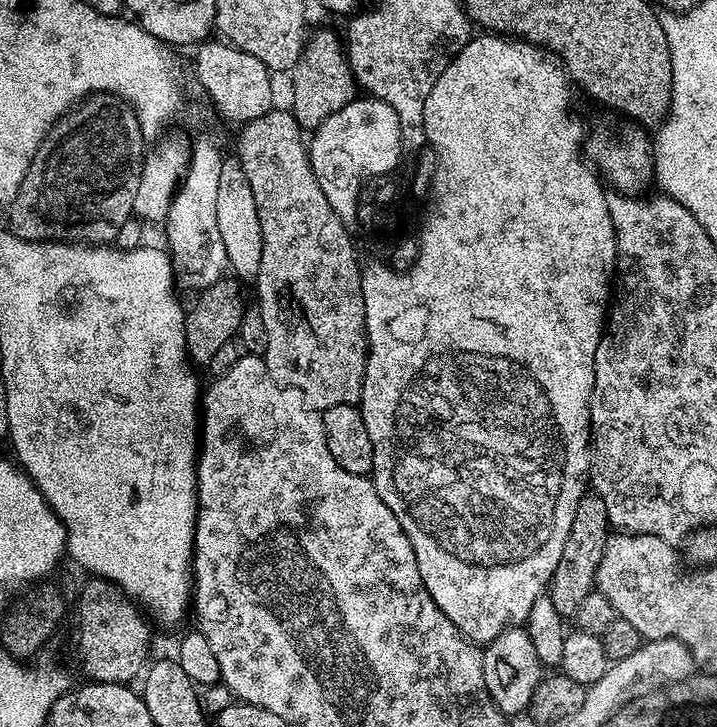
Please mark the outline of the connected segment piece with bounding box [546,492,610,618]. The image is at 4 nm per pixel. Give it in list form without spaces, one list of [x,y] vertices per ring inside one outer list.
[[[586,492],[579,498],[578,506],[574,510],[570,531],[566,534],[566,541],[562,546],[561,557],[551,575],[546,594],[552,600],[554,608],[562,617],[575,615],[582,599],[588,596],[595,587],[598,562],[602,558],[602,550],[610,534],[609,516],[606,514],[606,504],[602,498],[593,492]]]

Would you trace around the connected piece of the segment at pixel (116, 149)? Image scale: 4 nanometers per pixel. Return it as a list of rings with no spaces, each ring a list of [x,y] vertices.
[[[93,92],[91,96],[85,96],[79,102],[72,105],[64,115],[59,116],[52,123],[48,133],[44,135],[44,140],[36,147],[36,152],[29,163],[29,168],[22,178],[20,189],[12,203],[6,208],[8,221],[6,227],[18,238],[23,240],[66,240],[69,242],[79,242],[81,244],[108,244],[120,232],[120,227],[133,215],[132,203],[134,202],[135,191],[138,188],[142,157],[145,155],[145,137],[140,135],[140,123],[136,117],[136,111],[129,108],[128,103],[119,96],[114,96],[110,92]]]

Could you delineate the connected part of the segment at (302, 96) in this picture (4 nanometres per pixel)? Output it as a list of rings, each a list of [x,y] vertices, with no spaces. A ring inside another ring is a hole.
[[[324,28],[307,37],[304,53],[300,61],[290,73],[292,79],[292,100],[300,104],[298,119],[305,129],[315,129],[321,121],[334,114],[346,103],[350,103],[358,96],[356,77],[352,75],[352,68],[348,65],[345,45],[331,32]]]

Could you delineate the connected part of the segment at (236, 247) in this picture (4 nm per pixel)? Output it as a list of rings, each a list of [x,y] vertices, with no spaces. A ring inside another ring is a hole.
[[[235,156],[225,157],[220,164],[215,218],[219,237],[226,249],[227,265],[231,273],[243,285],[255,285],[262,258],[261,223],[258,221],[258,210],[253,191],[250,189],[250,182],[247,181],[246,174],[242,171],[240,160]]]

